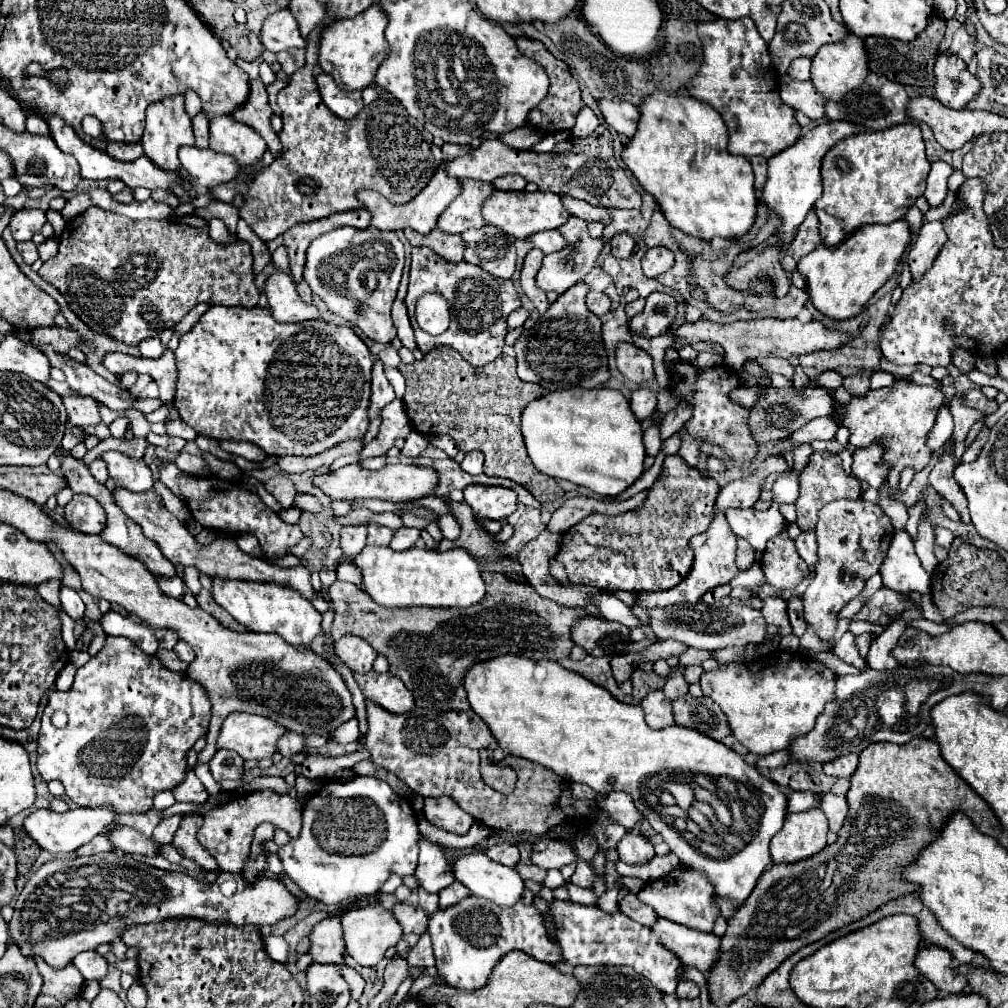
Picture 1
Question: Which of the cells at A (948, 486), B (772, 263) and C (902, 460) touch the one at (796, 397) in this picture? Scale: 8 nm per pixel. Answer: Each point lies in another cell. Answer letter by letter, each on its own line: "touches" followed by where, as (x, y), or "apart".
A: apart
B: apart
C: touches (832, 406)

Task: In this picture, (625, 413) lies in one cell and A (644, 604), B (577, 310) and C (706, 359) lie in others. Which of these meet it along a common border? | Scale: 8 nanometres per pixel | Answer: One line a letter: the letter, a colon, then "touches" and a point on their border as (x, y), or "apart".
A: apart
B: touches (576, 387)
C: apart

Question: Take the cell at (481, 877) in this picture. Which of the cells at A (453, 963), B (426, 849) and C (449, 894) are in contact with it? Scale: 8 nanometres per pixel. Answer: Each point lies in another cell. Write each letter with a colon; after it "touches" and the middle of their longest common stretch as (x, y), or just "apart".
A: touches (494, 902)
B: touches (451, 868)
C: touches (463, 885)

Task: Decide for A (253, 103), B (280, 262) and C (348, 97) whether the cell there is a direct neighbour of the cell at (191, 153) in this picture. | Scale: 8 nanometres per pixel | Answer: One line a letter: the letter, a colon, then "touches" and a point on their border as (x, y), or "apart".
A: apart
B: apart
C: apart

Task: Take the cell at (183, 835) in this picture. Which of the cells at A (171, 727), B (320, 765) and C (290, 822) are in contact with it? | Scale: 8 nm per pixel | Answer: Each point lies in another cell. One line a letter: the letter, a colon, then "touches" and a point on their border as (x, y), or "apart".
A: apart
B: apart
C: touches (204, 846)

